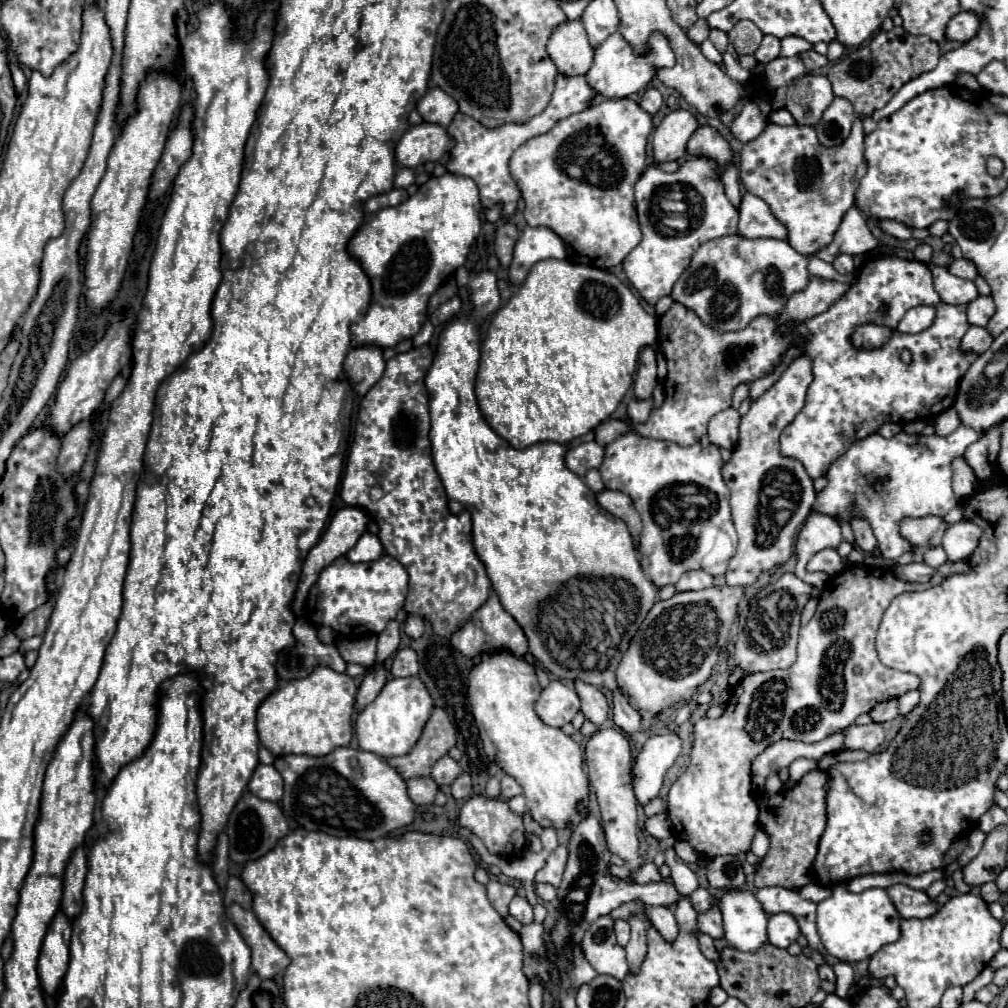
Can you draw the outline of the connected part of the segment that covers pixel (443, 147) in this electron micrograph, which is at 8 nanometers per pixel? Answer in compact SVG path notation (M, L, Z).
M418 124L404 132L396 144L396 164L404 168L416 168L424 162L436 162L444 152L454 146L448 132L438 124Z

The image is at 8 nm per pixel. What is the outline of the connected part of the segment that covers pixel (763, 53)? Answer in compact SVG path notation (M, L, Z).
M764 36L760 48L754 52L754 58L758 62L770 62L780 56L780 40L776 36Z

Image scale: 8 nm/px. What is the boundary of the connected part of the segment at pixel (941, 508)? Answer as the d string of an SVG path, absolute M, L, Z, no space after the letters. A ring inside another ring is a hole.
M964 424L958 426L948 436L910 436L906 432L900 432L892 438L882 438L880 434L868 436L866 440L854 442L842 460L838 464L830 466L830 472L826 474L828 484L824 490L816 494L816 502L812 506L812 512L832 516L838 522L850 522L852 518L864 518L868 520L876 540L878 548L884 558L896 560L898 556L912 550L912 544L900 536L900 522L904 518L924 518L924 516L946 516L948 510L956 506L956 496L952 492L952 462L960 456L964 456L966 448L982 438L982 432L976 432Z

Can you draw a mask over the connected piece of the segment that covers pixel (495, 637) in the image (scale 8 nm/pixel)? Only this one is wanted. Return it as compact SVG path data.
M492 594L488 598L488 602L478 608L478 612L474 612L472 620L466 622L452 638L450 638L450 644L462 654L462 656L468 656L468 658L478 658L480 654L490 654L490 652L502 652L502 650L508 650L512 652L514 656L522 658L528 650L528 644L526 644L526 636L522 636L522 628L518 628L518 622L502 608L502 604L498 604L498 596Z

